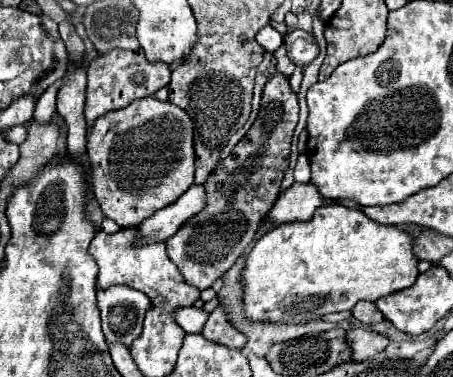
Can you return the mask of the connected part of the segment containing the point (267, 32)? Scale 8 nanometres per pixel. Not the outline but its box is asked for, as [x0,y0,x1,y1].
[257,26,283,52]

